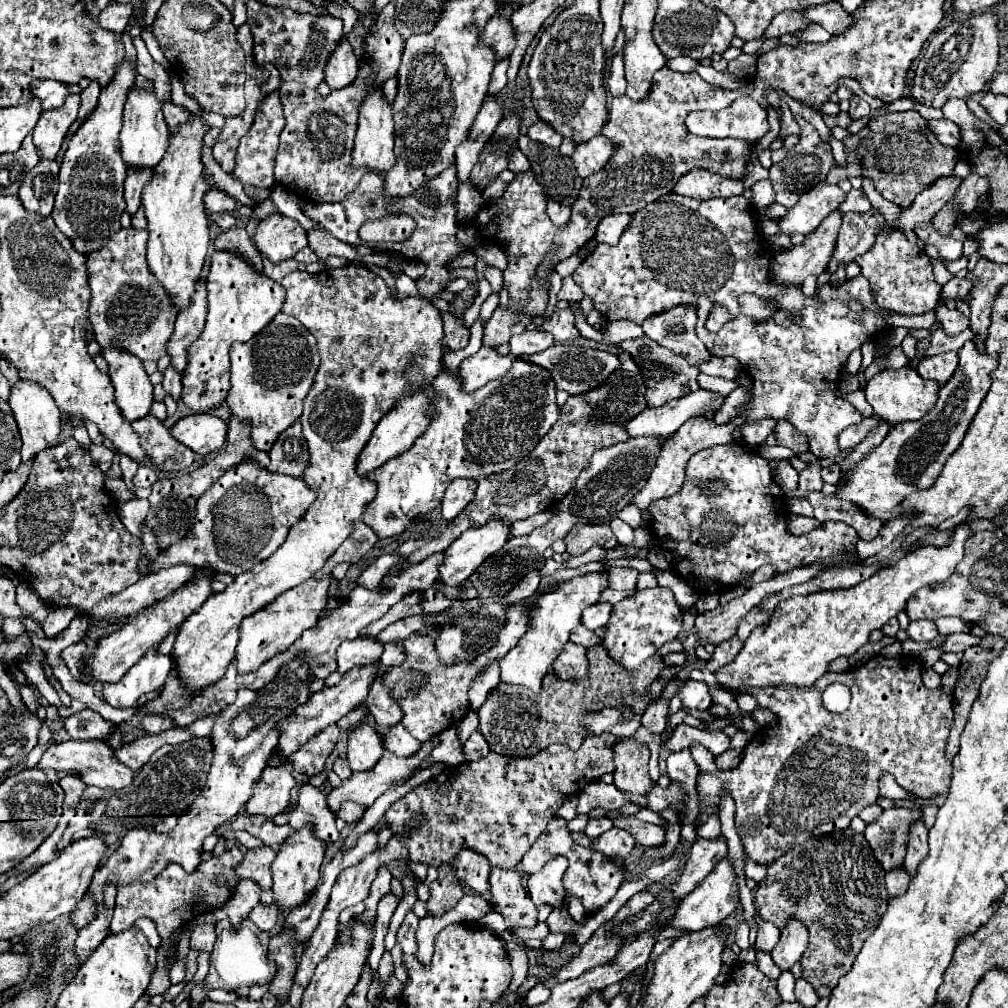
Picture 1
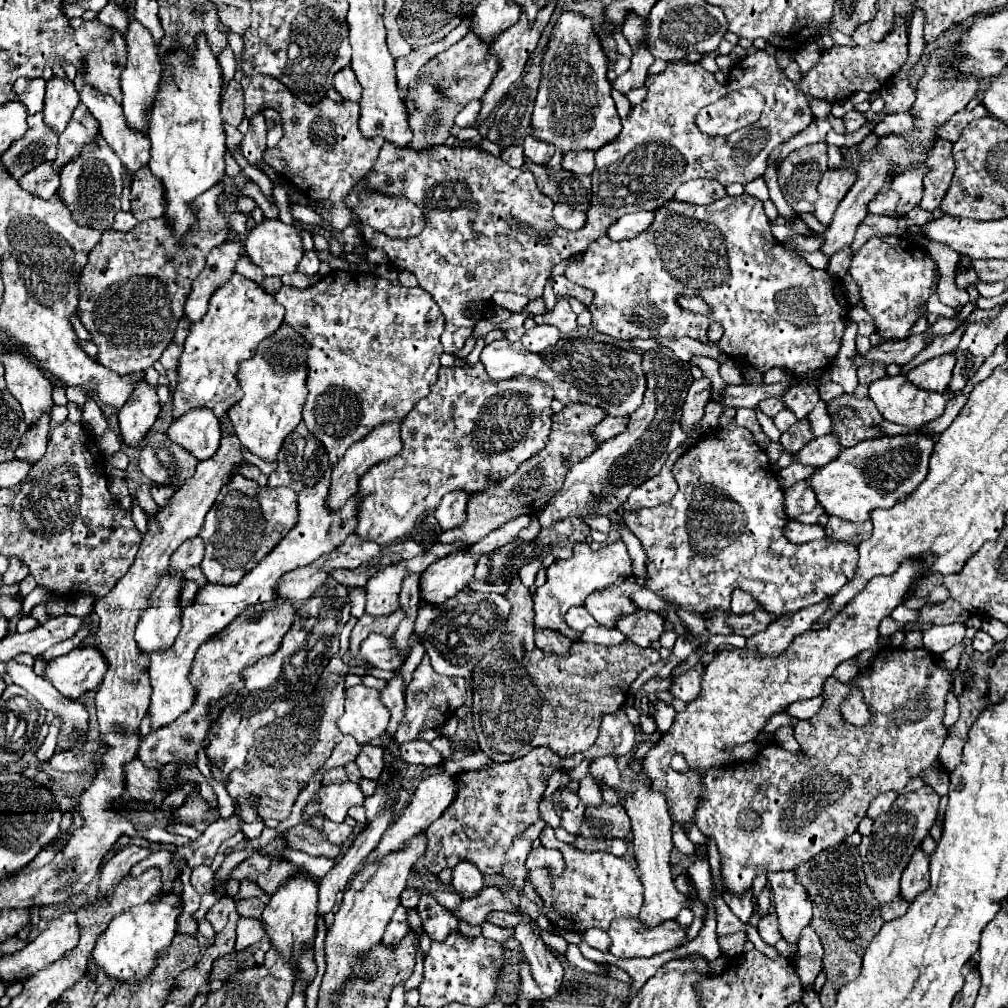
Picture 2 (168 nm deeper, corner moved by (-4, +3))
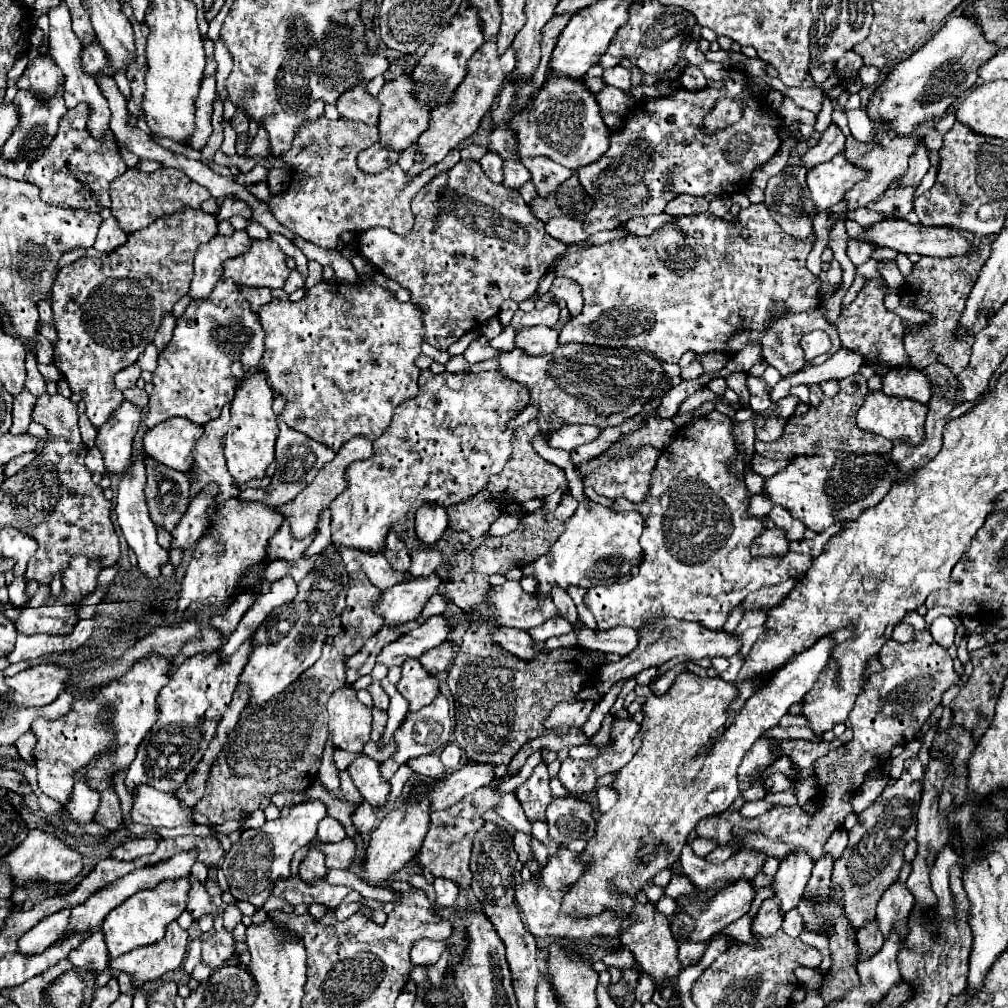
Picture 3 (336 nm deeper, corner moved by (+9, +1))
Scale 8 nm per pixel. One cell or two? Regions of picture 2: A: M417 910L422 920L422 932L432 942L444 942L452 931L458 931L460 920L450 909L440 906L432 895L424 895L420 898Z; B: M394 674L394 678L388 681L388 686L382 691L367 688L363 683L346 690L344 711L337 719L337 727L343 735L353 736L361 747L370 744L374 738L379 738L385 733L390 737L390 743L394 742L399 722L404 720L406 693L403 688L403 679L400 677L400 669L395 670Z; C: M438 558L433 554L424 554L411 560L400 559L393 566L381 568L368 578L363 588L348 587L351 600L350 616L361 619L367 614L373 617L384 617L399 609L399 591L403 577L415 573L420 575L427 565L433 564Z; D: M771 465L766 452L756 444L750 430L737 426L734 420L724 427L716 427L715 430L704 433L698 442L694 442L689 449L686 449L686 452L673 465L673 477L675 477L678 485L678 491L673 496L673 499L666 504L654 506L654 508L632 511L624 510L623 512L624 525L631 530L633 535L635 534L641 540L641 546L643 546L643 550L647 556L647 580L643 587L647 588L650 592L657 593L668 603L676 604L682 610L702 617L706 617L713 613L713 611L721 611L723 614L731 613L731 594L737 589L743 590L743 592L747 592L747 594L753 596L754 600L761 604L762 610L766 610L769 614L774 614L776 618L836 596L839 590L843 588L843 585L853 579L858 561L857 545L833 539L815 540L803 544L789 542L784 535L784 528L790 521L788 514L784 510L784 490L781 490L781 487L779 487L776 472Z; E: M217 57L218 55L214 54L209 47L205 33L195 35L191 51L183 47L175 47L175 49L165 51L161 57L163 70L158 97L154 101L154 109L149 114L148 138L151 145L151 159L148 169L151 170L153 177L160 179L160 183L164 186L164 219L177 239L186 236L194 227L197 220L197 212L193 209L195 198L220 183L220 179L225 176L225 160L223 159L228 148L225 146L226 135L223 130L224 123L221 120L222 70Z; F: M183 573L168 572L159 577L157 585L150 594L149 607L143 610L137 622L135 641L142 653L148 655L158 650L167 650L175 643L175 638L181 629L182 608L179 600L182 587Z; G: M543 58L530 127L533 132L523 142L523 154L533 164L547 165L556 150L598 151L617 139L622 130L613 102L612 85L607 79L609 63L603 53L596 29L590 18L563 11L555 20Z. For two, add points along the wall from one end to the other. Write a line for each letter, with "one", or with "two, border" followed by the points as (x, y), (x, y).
A: one
B: two, border (380, 691), (379, 700), (389, 713), (386, 732)
C: two, border (364, 587), (366, 595), (365, 613)
D: one
E: one
F: one
G: two, border (532, 136), (551, 144), (556, 149)

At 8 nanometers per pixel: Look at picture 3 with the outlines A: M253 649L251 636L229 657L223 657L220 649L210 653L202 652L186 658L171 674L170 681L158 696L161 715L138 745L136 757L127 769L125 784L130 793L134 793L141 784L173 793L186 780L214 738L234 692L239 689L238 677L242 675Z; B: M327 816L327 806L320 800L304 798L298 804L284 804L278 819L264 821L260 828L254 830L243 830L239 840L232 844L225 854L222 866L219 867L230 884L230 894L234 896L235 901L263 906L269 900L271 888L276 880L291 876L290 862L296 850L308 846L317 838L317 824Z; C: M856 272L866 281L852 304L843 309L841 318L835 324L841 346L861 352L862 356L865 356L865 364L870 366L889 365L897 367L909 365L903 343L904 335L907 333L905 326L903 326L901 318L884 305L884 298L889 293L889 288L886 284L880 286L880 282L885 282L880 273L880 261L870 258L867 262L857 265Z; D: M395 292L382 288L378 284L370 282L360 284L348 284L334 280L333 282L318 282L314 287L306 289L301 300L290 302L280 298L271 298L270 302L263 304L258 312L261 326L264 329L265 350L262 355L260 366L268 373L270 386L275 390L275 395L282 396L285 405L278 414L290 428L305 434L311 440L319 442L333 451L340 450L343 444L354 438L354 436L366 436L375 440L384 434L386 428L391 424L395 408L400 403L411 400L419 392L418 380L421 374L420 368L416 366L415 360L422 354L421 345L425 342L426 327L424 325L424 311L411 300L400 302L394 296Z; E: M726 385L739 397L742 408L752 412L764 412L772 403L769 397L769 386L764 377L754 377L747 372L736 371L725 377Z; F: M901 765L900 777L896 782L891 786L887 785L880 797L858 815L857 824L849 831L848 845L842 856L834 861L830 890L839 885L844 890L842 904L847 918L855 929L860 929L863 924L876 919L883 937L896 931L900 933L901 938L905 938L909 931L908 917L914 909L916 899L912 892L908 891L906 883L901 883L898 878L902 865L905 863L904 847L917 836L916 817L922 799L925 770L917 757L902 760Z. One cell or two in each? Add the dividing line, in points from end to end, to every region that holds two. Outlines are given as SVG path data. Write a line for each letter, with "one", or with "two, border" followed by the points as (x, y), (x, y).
A: one
B: one
C: one
D: one
E: two, border (748, 374), (745, 383), (749, 392), (749, 408)
F: two, border (897, 881), (894, 881), (881, 894), (876, 904), (875, 918)

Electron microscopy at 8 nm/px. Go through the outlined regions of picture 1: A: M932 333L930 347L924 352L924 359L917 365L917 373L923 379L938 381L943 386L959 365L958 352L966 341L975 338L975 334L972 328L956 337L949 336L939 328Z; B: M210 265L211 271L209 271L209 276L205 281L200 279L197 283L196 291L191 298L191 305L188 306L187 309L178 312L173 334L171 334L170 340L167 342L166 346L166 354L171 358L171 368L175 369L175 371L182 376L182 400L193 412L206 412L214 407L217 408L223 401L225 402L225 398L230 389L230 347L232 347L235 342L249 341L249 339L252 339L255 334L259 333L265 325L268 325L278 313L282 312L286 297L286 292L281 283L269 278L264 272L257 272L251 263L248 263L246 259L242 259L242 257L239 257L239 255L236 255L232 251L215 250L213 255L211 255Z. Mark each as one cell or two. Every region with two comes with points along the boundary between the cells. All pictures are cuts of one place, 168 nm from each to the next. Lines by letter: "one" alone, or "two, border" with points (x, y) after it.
A: two, border (957, 352), (948, 350), (924, 356)
B: two, border (205, 281), (205, 322), (198, 337), (187, 348), (186, 366), (182, 376)

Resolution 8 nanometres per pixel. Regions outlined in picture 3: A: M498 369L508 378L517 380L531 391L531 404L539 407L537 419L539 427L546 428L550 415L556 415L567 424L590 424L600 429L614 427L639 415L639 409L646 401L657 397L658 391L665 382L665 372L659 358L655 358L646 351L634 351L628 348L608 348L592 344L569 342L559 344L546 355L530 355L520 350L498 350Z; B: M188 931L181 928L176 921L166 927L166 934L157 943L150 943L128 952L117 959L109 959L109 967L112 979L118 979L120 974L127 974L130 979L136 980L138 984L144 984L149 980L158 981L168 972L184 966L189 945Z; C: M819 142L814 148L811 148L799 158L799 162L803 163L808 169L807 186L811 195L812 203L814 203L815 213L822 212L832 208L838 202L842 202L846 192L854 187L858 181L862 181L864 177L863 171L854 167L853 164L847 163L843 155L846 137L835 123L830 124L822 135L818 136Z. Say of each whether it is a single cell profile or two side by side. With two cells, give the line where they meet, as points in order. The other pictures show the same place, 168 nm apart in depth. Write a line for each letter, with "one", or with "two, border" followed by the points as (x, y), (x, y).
A: one
B: one
C: two, border (842, 153), (838, 152), (830, 159), (818, 163), (808, 170)

